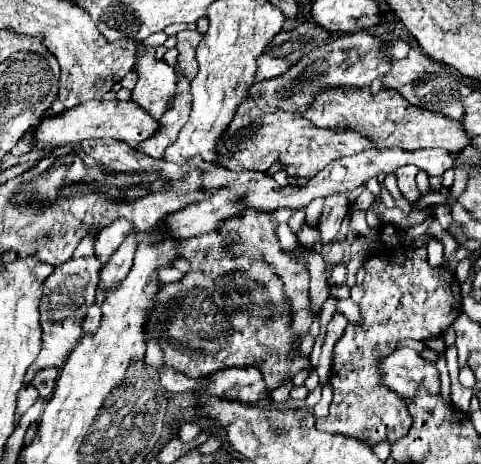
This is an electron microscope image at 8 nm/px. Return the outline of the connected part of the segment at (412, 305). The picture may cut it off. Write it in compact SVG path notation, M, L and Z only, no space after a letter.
M385 245L371 247L363 267L365 297L359 303L363 325L347 325L345 335L335 345L335 363L329 381L333 387L333 403L329 415L317 419L317 429L355 437L367 445L379 441L395 443L407 435L411 417L405 399L397 397L397 393L389 393L389 389L381 385L377 361L389 357L405 337L425 341L451 327L461 313L461 285L447 267L431 267L425 249L411 251L403 263L395 263Z

